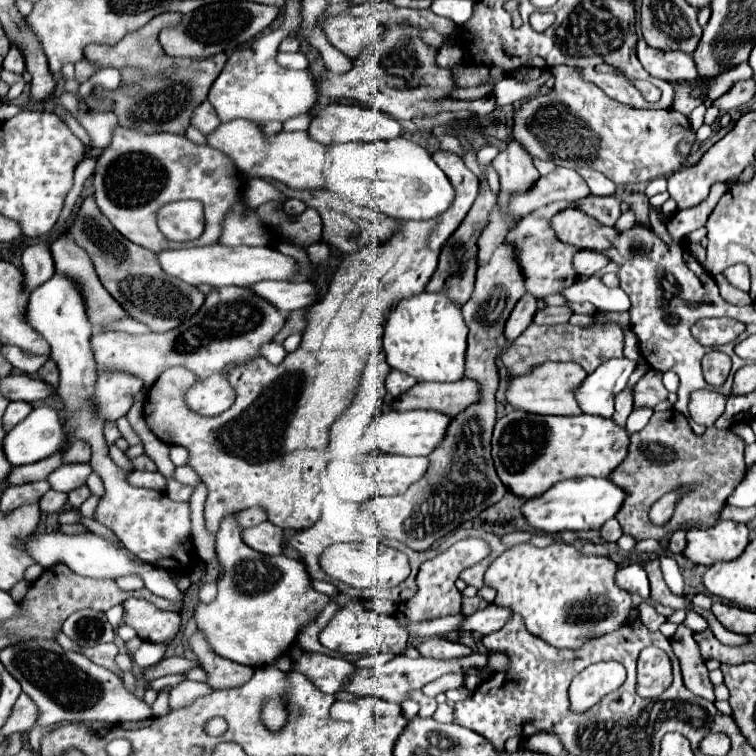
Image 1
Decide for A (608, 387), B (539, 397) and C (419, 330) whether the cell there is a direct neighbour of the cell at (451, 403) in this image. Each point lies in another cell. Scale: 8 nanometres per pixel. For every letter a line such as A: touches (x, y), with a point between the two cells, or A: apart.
A: apart
B: apart
C: touches (440, 381)

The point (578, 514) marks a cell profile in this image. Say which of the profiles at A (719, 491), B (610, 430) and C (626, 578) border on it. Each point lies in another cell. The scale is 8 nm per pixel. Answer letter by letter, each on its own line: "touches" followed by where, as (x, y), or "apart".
A: touches (623, 489)
B: touches (567, 479)
C: apart

